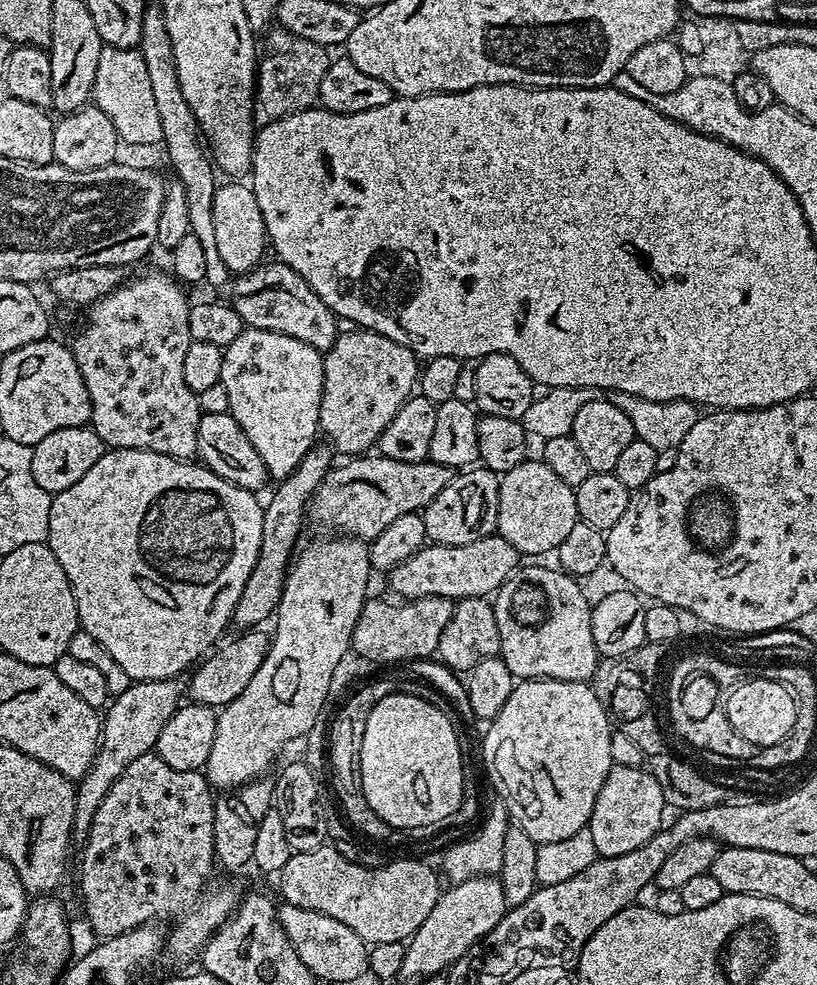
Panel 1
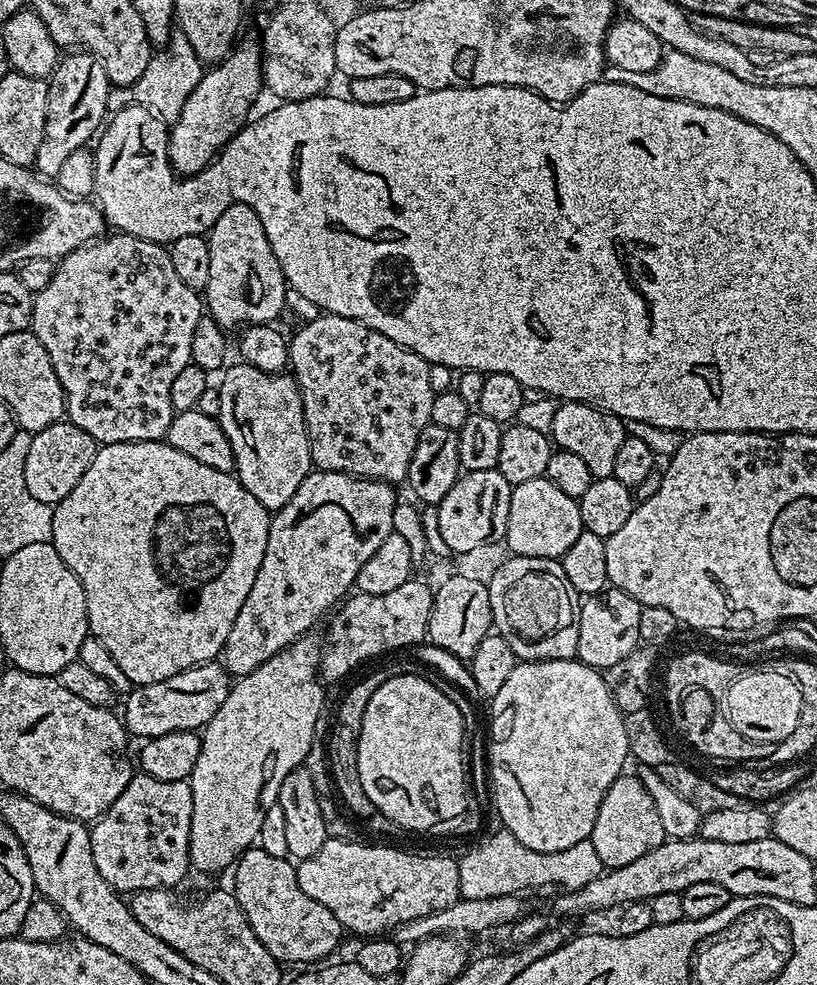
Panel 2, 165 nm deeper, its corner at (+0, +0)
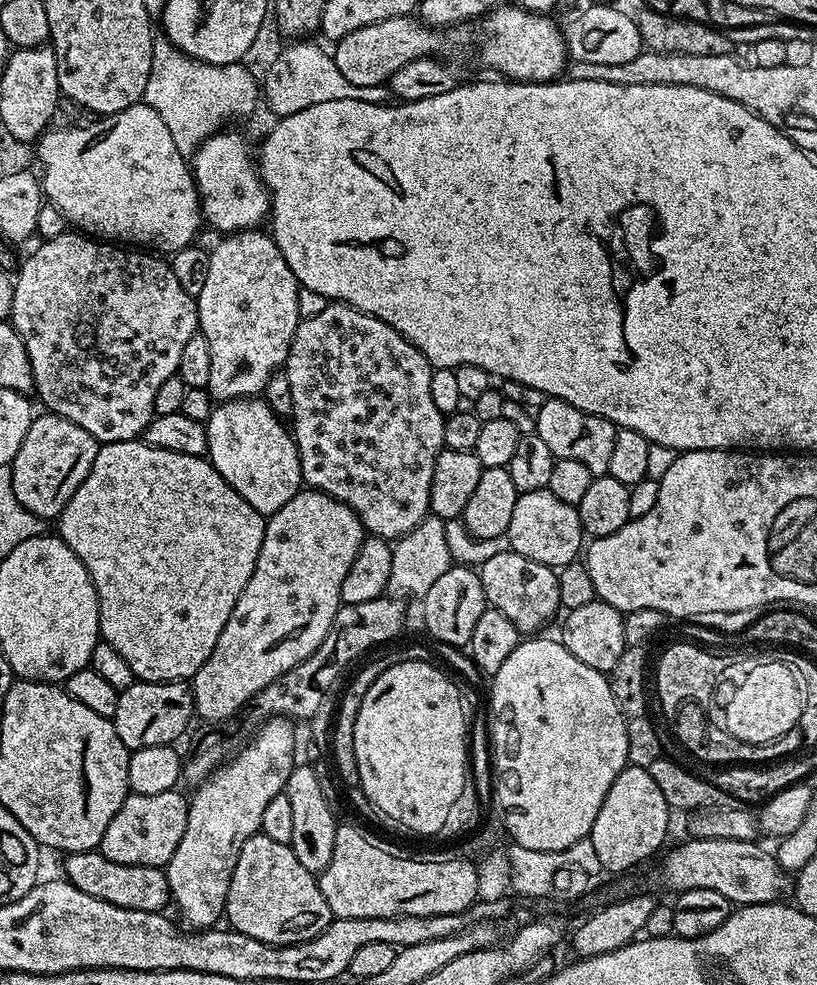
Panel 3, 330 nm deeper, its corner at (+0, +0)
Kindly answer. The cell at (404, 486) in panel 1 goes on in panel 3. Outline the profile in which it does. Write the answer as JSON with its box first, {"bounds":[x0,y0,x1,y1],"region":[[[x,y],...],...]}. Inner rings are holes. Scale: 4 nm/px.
{"bounds":[191,490,366,722],"region":[[[301,490],[294,498],[290,498],[290,502],[286,502],[286,506],[282,506],[282,510],[267,517],[262,550],[258,554],[254,574],[250,574],[246,590],[242,590],[226,626],[222,626],[222,634],[218,634],[218,646],[210,650],[210,658],[206,658],[204,665],[191,677],[192,702],[199,719],[201,716],[204,720],[216,720],[212,722],[231,721],[248,701],[270,686],[270,682],[311,658],[314,650],[322,646],[342,607],[342,582],[364,539],[366,533],[359,514],[349,504],[343,504],[325,492]]]}

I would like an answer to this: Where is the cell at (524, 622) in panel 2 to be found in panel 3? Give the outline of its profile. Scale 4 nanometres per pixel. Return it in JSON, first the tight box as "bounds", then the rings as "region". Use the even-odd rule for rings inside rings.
{"bounds":[479,551,561,634],"region":[[[514,551],[494,554],[485,564],[479,565],[480,581],[485,601],[491,607],[502,610],[510,622],[521,634],[536,634],[540,627],[555,612],[561,611],[558,598],[558,575],[553,569],[542,566],[542,562],[534,562],[534,558],[526,558]]]}

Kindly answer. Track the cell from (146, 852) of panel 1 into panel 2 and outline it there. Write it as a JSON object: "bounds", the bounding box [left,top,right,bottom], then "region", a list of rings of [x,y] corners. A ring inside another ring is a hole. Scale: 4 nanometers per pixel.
{"bounds":[91,774,194,894],"region":[[[143,774],[133,775],[132,780],[126,786],[126,790],[122,790],[122,794],[118,794],[118,798],[114,798],[112,805],[91,825],[92,853],[94,854],[94,866],[98,866],[98,874],[102,874],[102,878],[106,878],[106,882],[110,882],[110,886],[114,891],[121,894],[131,894],[141,892],[142,890],[154,890],[155,888],[175,889],[177,886],[180,886],[176,884],[182,883],[184,875],[190,872],[188,847],[190,846],[190,822],[192,821],[193,814],[194,798],[192,797],[192,786],[188,780],[162,782],[158,778],[150,778]]]}

